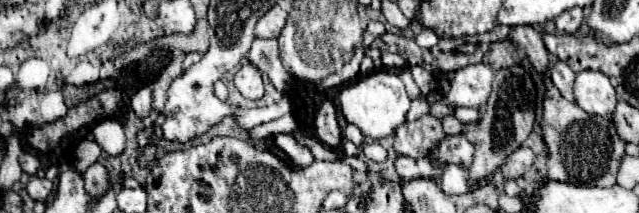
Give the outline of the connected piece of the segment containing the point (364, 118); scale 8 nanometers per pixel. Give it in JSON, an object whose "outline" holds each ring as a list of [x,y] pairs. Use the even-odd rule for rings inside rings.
{"outline":[[[375,71],[371,75],[361,77],[359,81],[341,89],[339,101],[345,119],[357,125],[365,137],[371,137],[375,141],[391,135],[405,121],[405,113],[411,107],[411,99],[405,91],[405,85],[393,71]]]}

